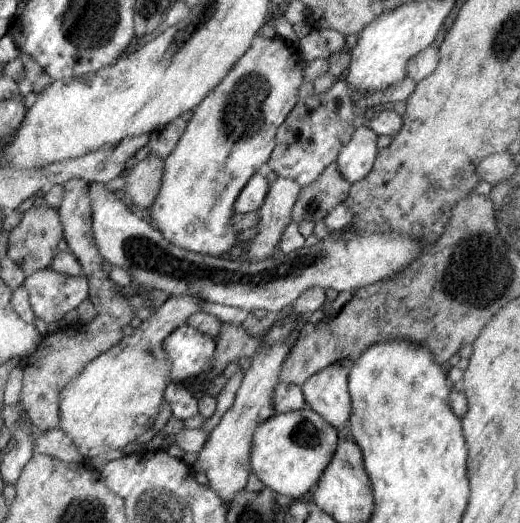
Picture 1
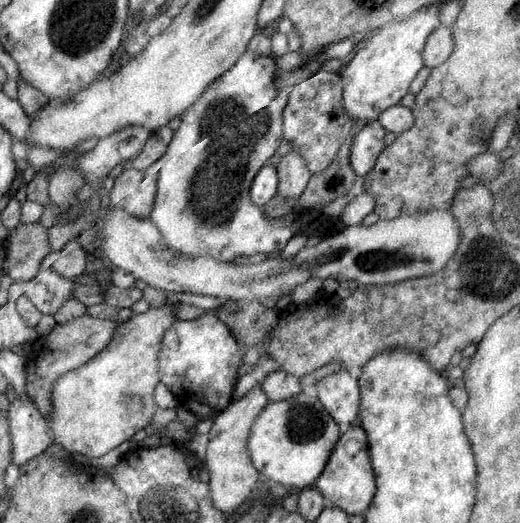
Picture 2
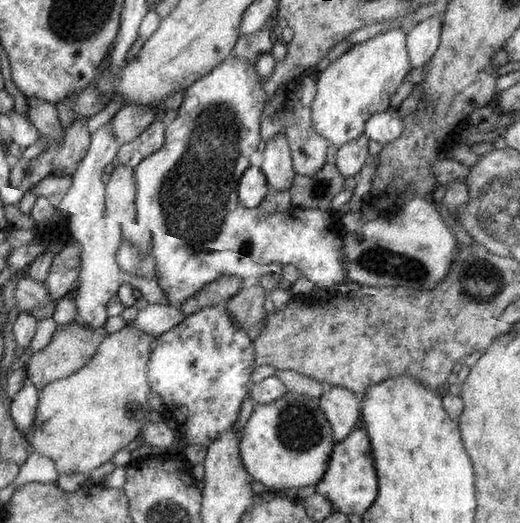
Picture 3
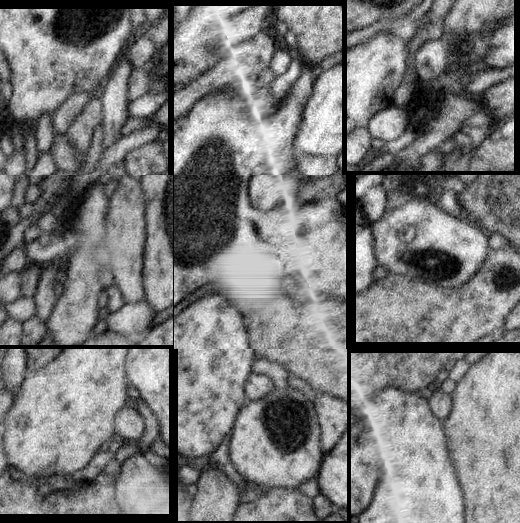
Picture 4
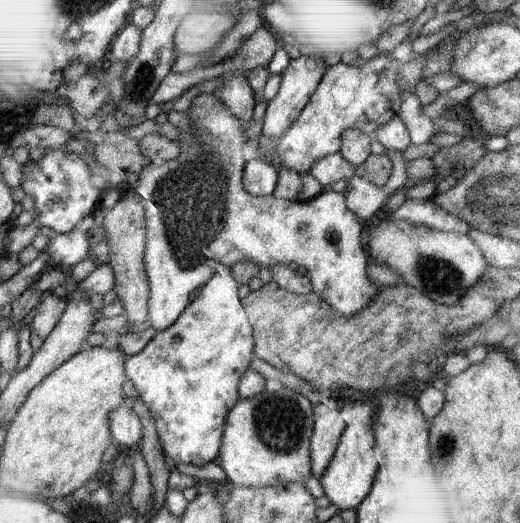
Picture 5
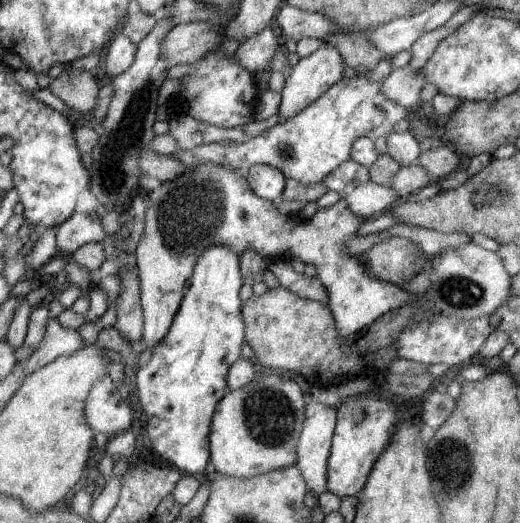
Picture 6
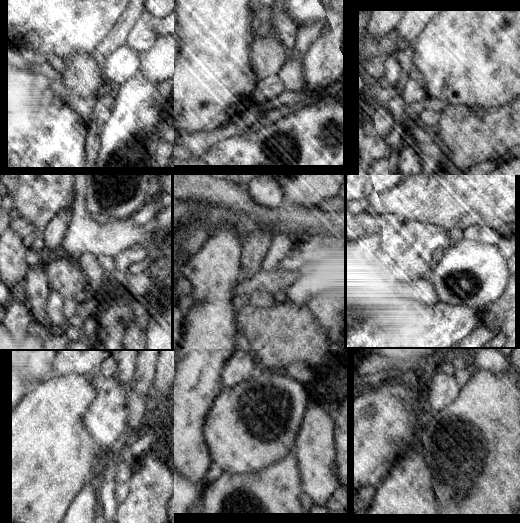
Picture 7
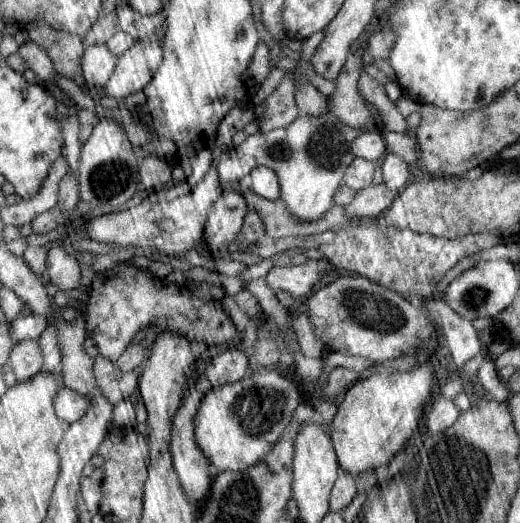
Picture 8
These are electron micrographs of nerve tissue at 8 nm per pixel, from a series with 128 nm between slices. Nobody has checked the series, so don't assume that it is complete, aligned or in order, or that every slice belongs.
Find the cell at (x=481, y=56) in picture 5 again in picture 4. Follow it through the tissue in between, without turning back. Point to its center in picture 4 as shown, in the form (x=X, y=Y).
(x=508, y=43)

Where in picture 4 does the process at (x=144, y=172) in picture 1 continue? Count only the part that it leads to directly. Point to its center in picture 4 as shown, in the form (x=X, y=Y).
(x=125, y=236)

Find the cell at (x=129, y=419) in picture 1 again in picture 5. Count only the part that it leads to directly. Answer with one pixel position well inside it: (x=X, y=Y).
(x=55, y=444)

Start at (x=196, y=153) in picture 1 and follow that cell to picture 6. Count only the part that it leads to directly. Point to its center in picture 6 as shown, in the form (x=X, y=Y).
(x=209, y=206)

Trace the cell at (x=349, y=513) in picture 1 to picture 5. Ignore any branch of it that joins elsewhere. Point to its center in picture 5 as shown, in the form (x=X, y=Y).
(x=351, y=476)

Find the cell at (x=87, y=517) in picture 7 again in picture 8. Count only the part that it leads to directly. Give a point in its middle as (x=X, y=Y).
(x=82, y=442)

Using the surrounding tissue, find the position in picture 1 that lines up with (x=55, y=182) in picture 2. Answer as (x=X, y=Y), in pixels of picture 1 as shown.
(x=62, y=176)

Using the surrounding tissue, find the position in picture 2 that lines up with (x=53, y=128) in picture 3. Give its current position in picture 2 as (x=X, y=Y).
(x=55, y=136)

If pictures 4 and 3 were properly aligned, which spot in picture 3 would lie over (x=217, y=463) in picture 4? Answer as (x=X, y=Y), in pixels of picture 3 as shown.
(x=221, y=463)

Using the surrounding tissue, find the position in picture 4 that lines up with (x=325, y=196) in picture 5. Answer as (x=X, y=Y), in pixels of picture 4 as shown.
(x=327, y=197)

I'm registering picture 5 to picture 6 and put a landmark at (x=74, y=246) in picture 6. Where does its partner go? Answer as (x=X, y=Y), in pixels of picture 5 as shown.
(x=79, y=251)

